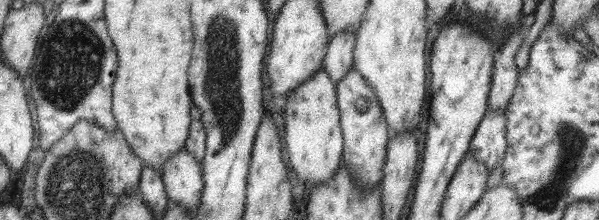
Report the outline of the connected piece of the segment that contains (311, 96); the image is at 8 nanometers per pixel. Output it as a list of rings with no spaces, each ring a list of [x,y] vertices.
[[[324,67],[314,74],[314,77],[299,83],[288,95],[283,99],[285,109],[283,109],[283,118],[285,119],[286,136],[283,143],[286,145],[288,153],[288,161],[290,171],[295,171],[301,179],[306,191],[314,184],[329,180],[334,174],[337,174],[339,167],[343,163],[343,133],[341,129],[341,113],[337,100],[337,83],[330,79],[330,75],[324,71]]]

